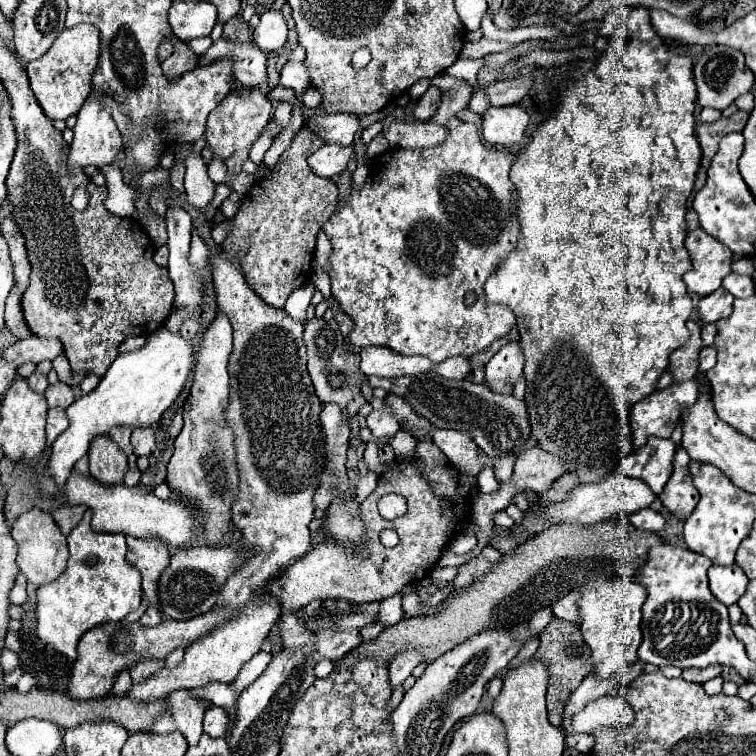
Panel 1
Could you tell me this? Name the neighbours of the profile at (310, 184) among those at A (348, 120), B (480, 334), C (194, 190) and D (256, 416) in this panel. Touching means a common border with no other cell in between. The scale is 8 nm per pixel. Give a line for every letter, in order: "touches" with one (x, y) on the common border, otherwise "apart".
A: touches (315, 134)
B: touches (329, 218)
C: apart
D: touches (247, 282)

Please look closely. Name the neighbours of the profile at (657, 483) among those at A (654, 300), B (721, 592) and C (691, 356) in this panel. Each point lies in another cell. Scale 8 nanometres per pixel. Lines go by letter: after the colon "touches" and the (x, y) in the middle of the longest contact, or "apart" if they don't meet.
A: touches (616, 466)
B: apart
C: apart

